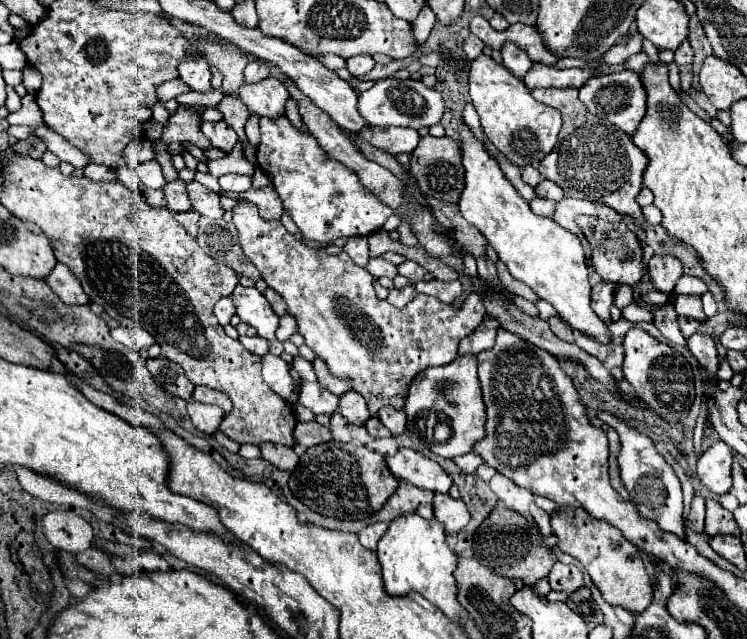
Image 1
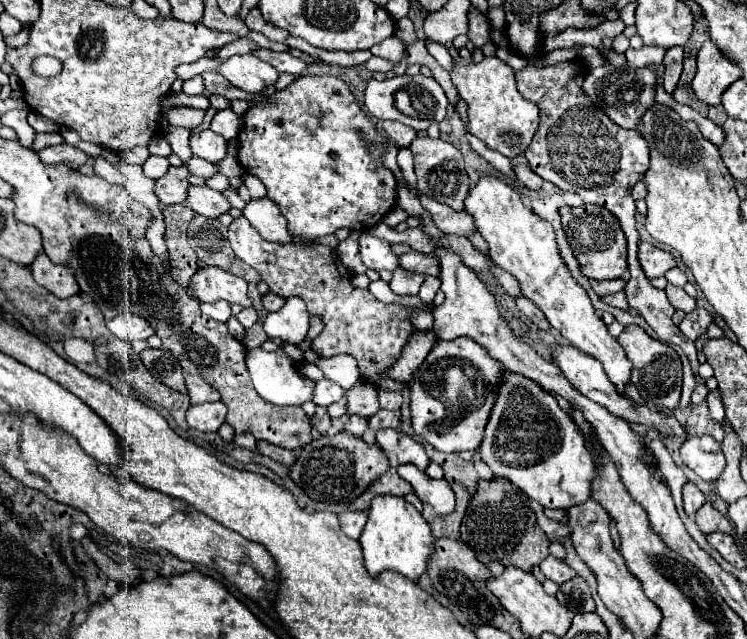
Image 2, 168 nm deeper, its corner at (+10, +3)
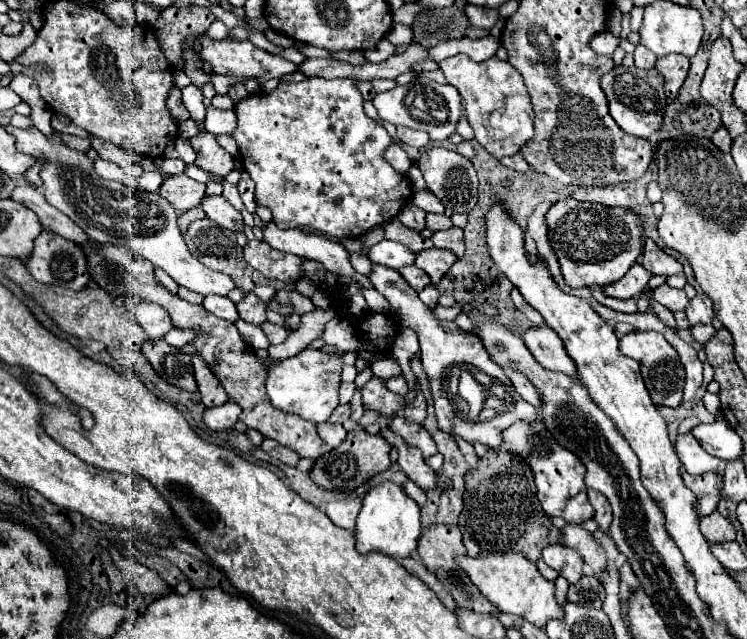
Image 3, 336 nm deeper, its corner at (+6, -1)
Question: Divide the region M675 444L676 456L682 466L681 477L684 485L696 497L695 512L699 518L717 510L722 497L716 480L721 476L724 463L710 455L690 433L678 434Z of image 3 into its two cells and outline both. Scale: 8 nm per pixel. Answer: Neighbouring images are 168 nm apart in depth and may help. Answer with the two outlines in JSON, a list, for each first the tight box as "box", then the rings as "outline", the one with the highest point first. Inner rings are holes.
[{"box":[675,433,724,476],"outline":[[[690,433],[678,434],[675,444],[676,456],[680,458],[683,471],[690,475],[702,476],[706,473],[721,473],[724,463],[710,455]]]},{"box":[681,471,723,518],"outline":[[[682,471],[681,477],[684,485],[696,497],[695,512],[699,515],[699,518],[710,515],[710,513],[717,510],[717,505],[723,498],[721,488],[717,486],[716,482],[719,476],[721,476],[721,473],[711,472],[702,476],[695,476]]]}]

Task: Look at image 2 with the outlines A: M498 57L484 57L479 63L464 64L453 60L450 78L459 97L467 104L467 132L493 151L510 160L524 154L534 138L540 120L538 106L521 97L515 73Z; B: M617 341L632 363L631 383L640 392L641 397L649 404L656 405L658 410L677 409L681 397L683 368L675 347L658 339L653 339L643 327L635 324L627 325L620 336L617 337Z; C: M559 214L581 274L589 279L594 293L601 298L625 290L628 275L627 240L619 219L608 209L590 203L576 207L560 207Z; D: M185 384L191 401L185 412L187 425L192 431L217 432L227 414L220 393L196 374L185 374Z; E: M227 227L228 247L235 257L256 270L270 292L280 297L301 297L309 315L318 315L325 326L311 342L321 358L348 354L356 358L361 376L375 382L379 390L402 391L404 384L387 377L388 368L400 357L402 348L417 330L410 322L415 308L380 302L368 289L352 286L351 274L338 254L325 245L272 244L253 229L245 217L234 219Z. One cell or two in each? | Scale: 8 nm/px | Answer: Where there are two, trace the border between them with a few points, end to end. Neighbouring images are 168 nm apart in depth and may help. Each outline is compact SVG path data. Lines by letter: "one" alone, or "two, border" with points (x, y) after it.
A: one
B: one
C: two, border (625, 276), (607, 279), (589, 280)
D: two, border (220, 400), (205, 402), (191, 405)
E: one

